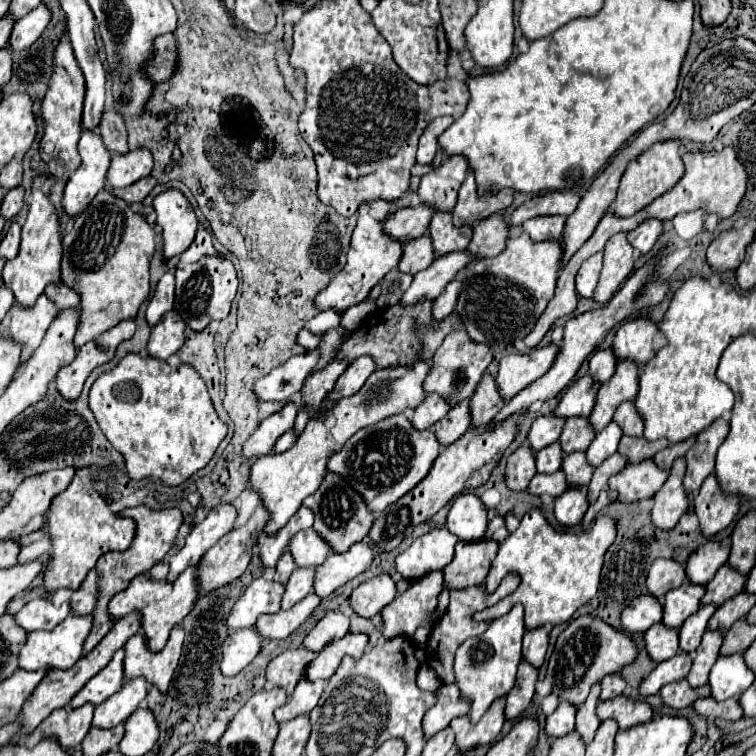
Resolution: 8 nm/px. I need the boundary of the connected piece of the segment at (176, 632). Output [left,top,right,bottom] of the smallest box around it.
[125,625,185,693]

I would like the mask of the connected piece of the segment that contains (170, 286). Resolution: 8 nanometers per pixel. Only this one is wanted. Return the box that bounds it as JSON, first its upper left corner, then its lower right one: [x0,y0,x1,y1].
[147,273,175,325]

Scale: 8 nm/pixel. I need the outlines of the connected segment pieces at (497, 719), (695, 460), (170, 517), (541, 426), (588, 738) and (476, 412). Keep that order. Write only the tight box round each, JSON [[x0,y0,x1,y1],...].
[[451,697,505,753],[683,417,729,495],[89,505,183,651],[527,415,565,453],[575,683,601,745],[473,373,507,425]]

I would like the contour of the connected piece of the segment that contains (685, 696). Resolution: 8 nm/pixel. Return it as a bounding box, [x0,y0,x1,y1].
[659,679,711,709]

